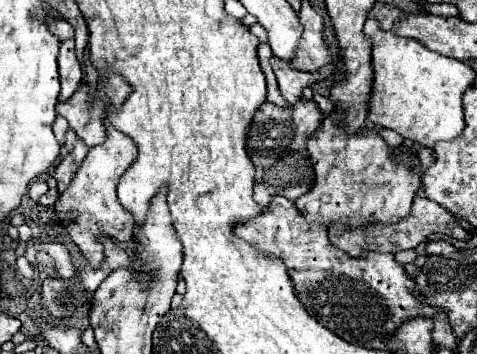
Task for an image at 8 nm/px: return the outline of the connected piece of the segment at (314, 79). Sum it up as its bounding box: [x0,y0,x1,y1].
[271,57,335,105]

